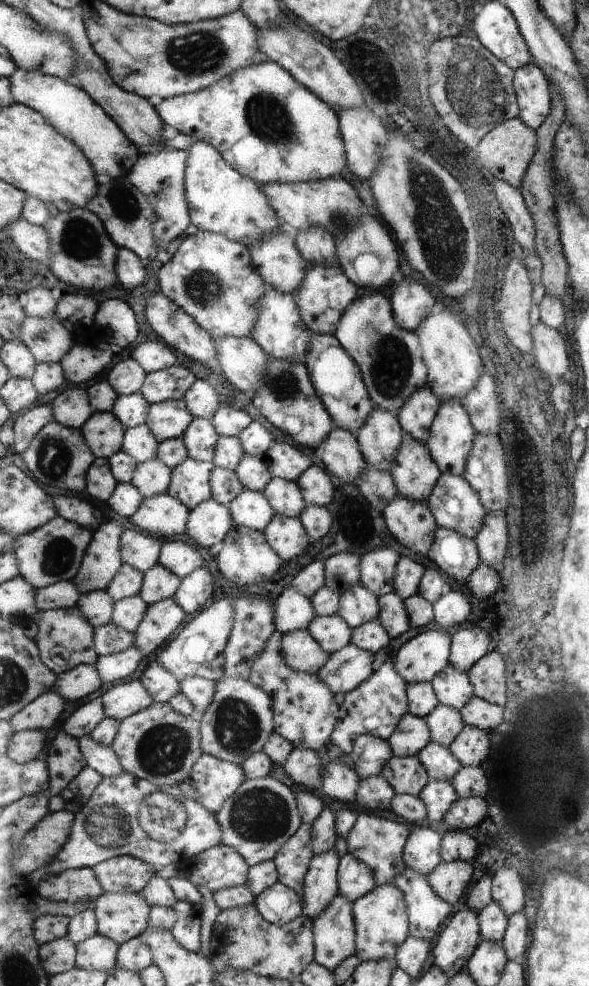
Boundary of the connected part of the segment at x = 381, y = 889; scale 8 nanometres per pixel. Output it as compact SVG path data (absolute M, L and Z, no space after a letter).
M393 883L377 885L372 891L353 903L355 916L355 954L361 962L394 960L399 947L410 935L407 906L403 892Z

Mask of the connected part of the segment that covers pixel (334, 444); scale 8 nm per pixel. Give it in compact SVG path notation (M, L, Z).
M333 422L328 438L319 446L317 453L326 466L325 470L342 482L356 484L359 475L367 466L356 434L339 428L336 422Z

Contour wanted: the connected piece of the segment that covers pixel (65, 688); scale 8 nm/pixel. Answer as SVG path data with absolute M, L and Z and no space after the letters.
M81 665L59 675L57 690L66 700L76 701L98 692L102 688L101 672L96 665Z

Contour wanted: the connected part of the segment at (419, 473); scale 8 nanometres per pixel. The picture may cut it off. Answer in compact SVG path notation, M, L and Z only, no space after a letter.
M406 433L390 472L400 495L424 504L431 498L442 476L428 447Z

